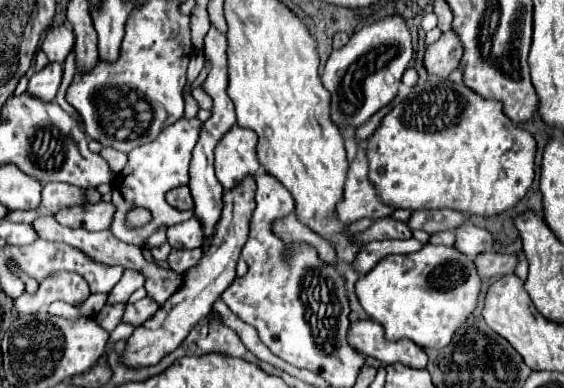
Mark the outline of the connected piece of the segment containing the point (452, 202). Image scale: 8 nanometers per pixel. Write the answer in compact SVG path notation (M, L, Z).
M415 63L415 69L419 71L419 81L405 99L393 105L367 141L369 181L377 189L379 199L393 209L419 211L447 207L481 217L493 217L515 207L535 177L537 143L533 135L509 121L499 101L477 97L463 83L437 81L437 77L425 73L421 63Z

